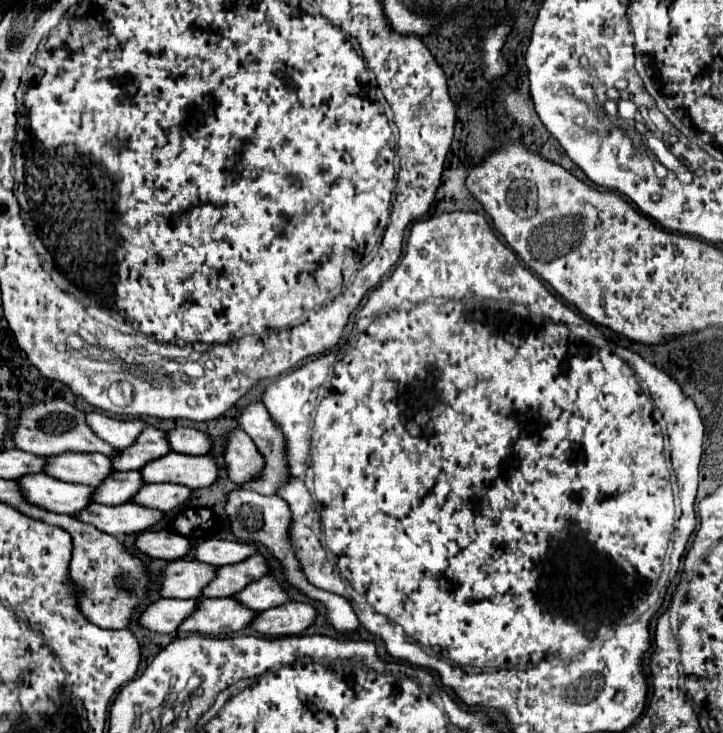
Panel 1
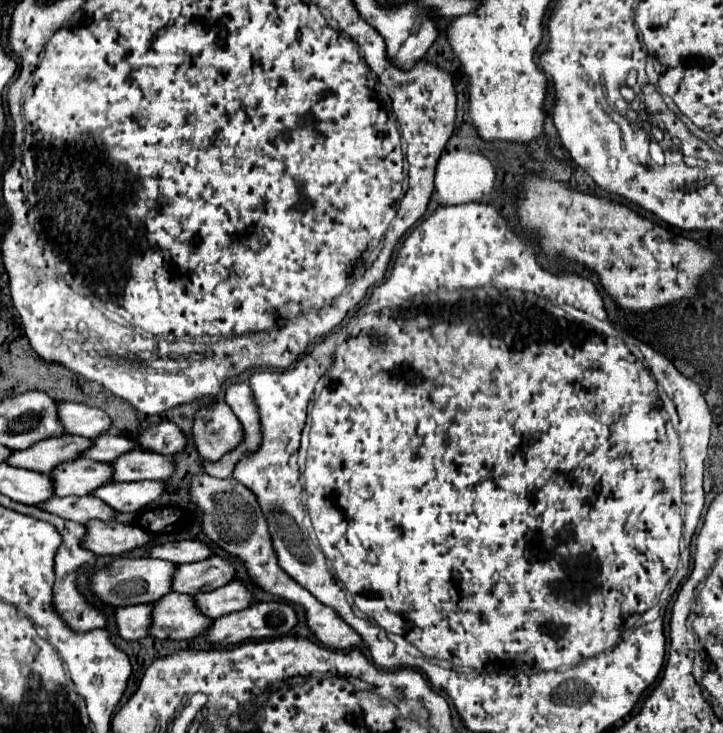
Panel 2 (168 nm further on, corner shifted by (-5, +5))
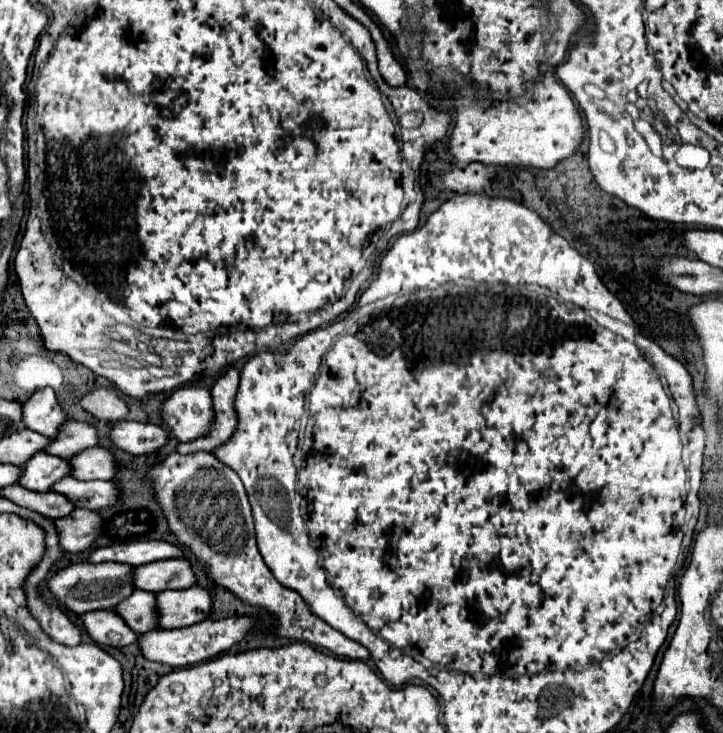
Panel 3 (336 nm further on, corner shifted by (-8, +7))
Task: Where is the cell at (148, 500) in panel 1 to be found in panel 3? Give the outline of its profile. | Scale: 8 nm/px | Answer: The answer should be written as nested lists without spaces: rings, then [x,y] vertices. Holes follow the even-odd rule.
[[[72,477],[56,481],[50,491],[66,495],[74,503],[74,507],[84,507],[90,511],[114,505],[120,497],[112,481],[76,481]]]

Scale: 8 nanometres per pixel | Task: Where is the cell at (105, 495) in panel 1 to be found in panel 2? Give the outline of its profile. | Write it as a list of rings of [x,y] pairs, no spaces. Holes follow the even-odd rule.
[[[81,457],[77,461],[61,465],[57,473],[53,473],[55,483],[55,495],[67,497],[67,495],[91,495],[95,489],[113,483],[113,467],[103,461],[93,461],[87,457]]]

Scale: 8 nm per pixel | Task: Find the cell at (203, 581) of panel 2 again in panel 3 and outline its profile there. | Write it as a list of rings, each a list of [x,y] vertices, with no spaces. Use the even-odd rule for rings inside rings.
[[[160,559],[154,563],[144,563],[134,567],[130,573],[132,585],[142,591],[166,591],[192,587],[196,581],[194,569],[184,559]]]

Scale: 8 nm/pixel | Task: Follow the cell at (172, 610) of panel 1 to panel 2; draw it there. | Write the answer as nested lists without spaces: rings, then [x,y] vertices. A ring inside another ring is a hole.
[[[141,603],[131,607],[121,607],[115,611],[119,635],[127,641],[147,637],[153,625],[153,603]]]

